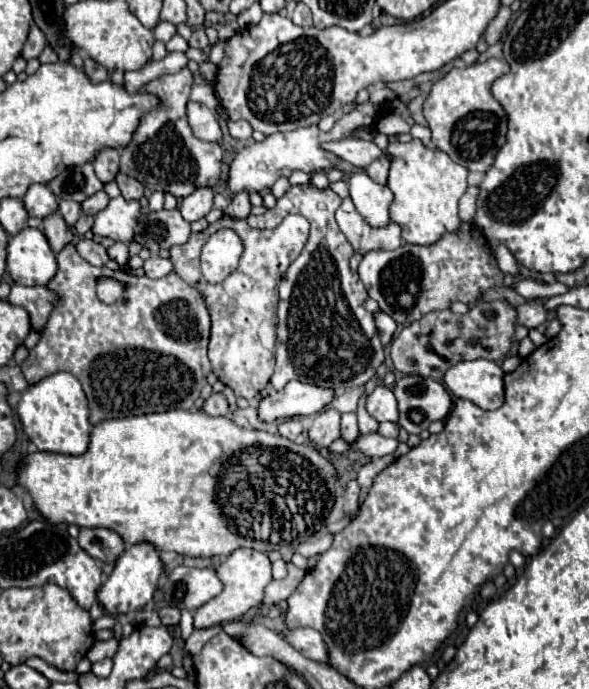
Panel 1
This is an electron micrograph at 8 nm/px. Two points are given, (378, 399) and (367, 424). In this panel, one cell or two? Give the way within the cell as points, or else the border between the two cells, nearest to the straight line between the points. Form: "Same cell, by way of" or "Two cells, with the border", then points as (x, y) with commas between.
Two cells, with the border (368, 396), (367, 412), (369, 412), (369, 414), (373, 418), (375, 418), (375, 420), (378, 420), (380, 423)

